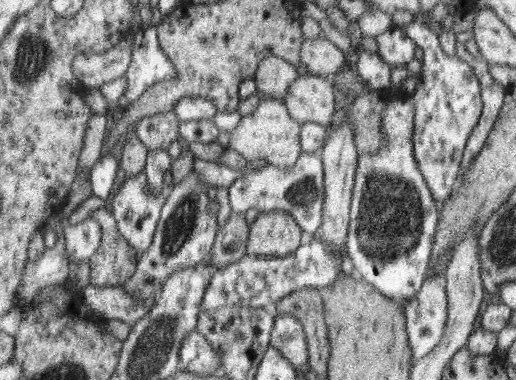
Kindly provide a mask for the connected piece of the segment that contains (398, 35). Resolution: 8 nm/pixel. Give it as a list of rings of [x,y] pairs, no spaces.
[[[398,24],[382,32],[375,39],[378,44],[378,53],[390,66],[405,67],[407,62],[413,60],[416,41],[409,37],[404,28]]]

